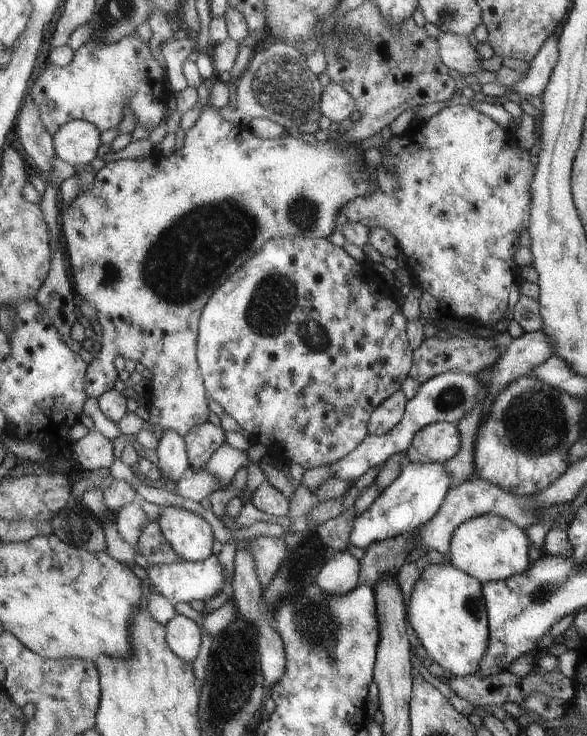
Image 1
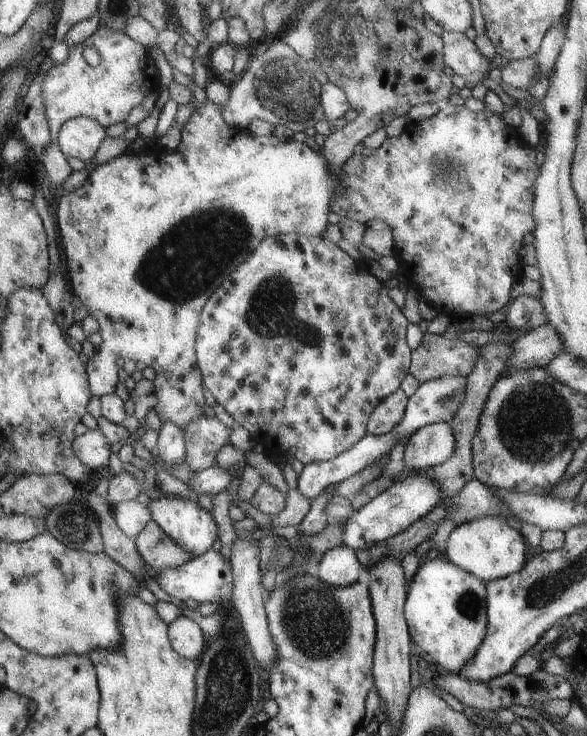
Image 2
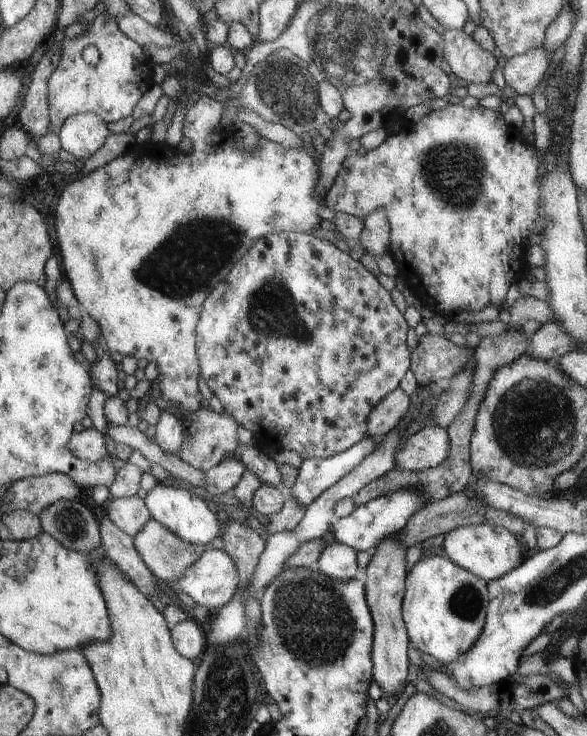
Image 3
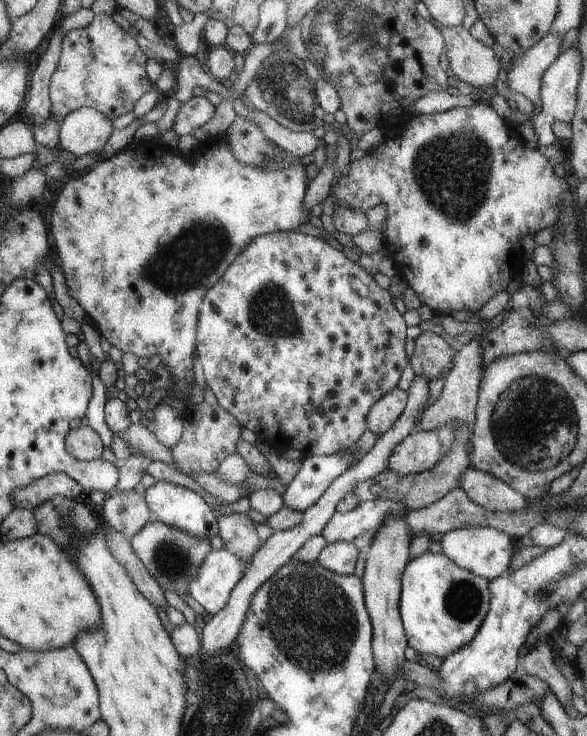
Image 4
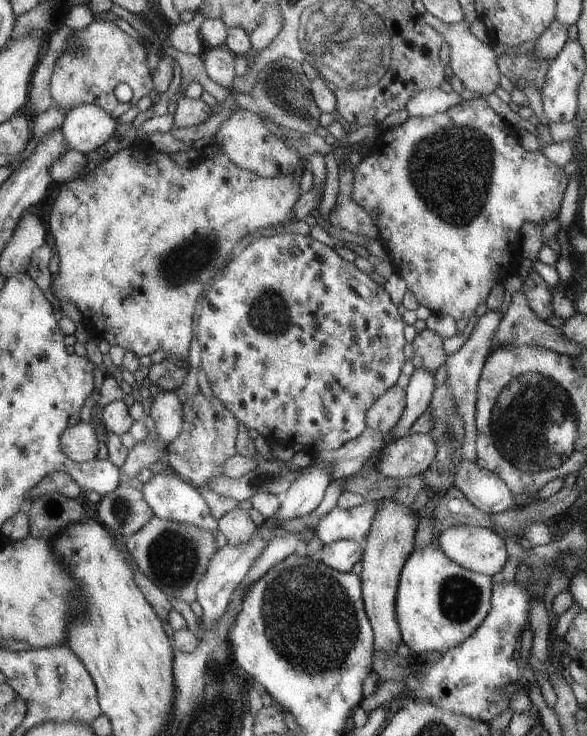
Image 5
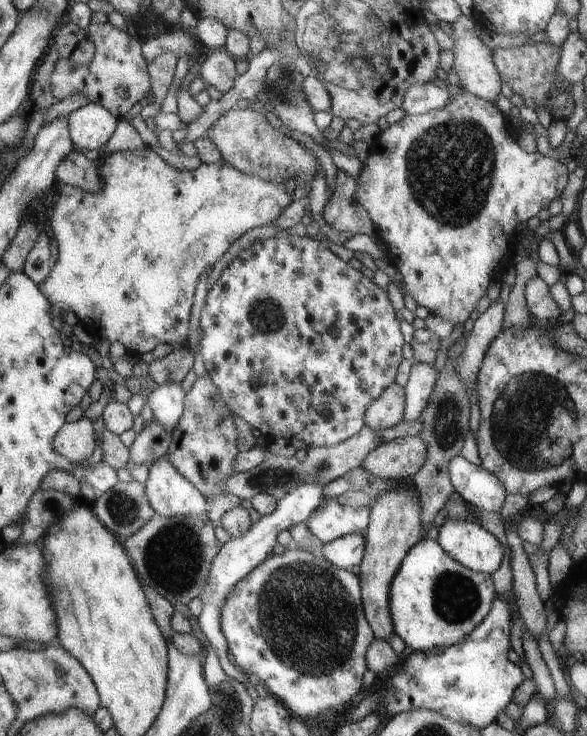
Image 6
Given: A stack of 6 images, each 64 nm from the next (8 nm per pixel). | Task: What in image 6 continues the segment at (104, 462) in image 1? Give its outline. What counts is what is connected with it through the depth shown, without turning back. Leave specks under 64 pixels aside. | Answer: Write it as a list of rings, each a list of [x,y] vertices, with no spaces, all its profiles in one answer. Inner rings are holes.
[[[84,416],[76,422],[66,421],[51,443],[53,449],[70,462],[79,463],[87,459],[96,448],[92,421]]]

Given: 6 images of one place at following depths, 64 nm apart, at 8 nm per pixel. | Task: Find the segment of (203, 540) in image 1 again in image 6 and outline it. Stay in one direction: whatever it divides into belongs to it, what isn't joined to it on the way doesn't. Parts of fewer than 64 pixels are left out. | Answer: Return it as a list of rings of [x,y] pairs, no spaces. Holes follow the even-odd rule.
[[[160,457],[149,467],[148,480],[143,484],[146,496],[152,508],[163,517],[185,517],[188,515],[205,515],[206,496],[185,477],[167,457]]]

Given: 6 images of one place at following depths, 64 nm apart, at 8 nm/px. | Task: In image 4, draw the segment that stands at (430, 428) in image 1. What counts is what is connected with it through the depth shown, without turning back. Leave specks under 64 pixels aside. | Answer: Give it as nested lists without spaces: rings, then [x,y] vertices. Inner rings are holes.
[[[435,430],[412,432],[392,449],[387,468],[400,476],[416,474],[432,468],[441,458],[441,442]]]

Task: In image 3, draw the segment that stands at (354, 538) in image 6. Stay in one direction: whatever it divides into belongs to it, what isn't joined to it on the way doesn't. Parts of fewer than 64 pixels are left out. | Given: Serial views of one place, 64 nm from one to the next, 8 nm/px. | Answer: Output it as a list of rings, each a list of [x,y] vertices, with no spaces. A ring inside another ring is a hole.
[[[334,542],[326,545],[321,550],[321,555],[316,562],[316,570],[322,571],[333,579],[345,581],[356,574],[356,550],[350,545]]]

